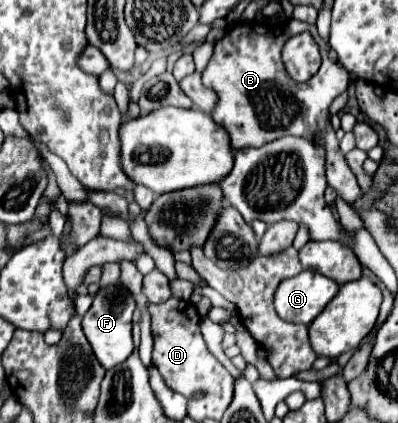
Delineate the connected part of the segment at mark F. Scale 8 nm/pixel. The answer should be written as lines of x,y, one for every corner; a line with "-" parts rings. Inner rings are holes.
120,282
110,286
100,286
94,296
90,310
82,318
82,330
98,358
98,362
110,370
112,366
122,364
134,350
132,346
132,312
136,310
134,296

